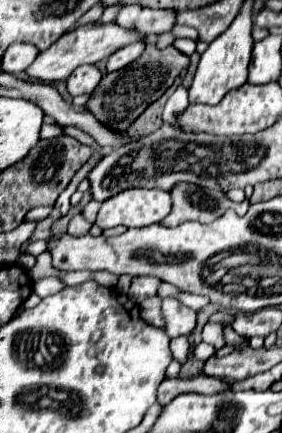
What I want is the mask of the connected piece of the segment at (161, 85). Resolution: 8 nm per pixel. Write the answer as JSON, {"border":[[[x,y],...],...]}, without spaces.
{"border":[[[149,42],[147,52],[139,60],[135,60],[135,64],[129,64],[127,68],[117,70],[117,72],[109,72],[101,78],[97,92],[99,92],[99,88],[105,88],[105,92],[103,92],[105,96],[97,98],[91,94],[91,100],[85,108],[89,108],[97,116],[97,120],[105,122],[107,126],[119,124],[119,128],[115,128],[115,130],[125,132],[129,128],[129,124],[145,110],[145,106],[151,104],[153,100],[157,100],[187,66],[189,66],[189,56],[185,56],[177,48],[167,46],[165,50],[157,50],[155,44]]]}

